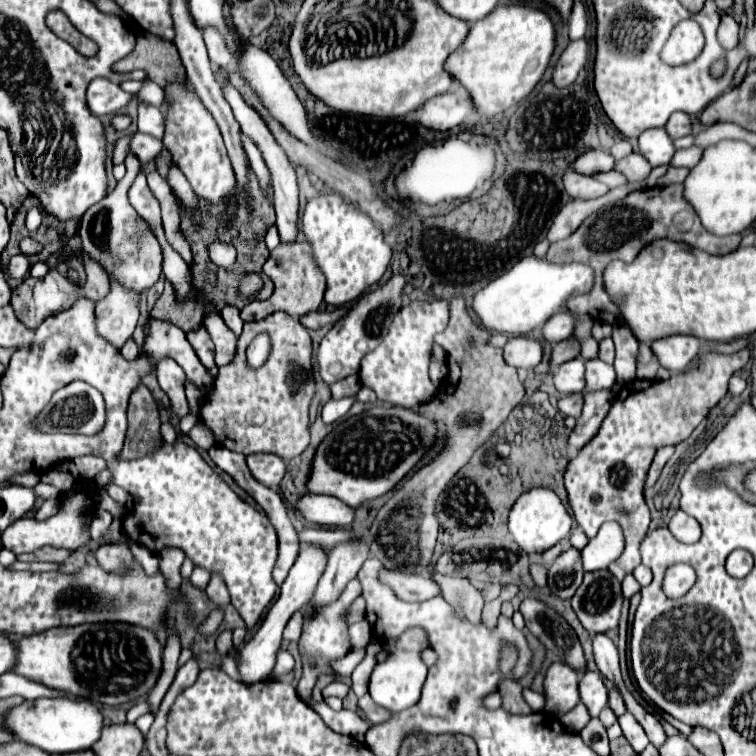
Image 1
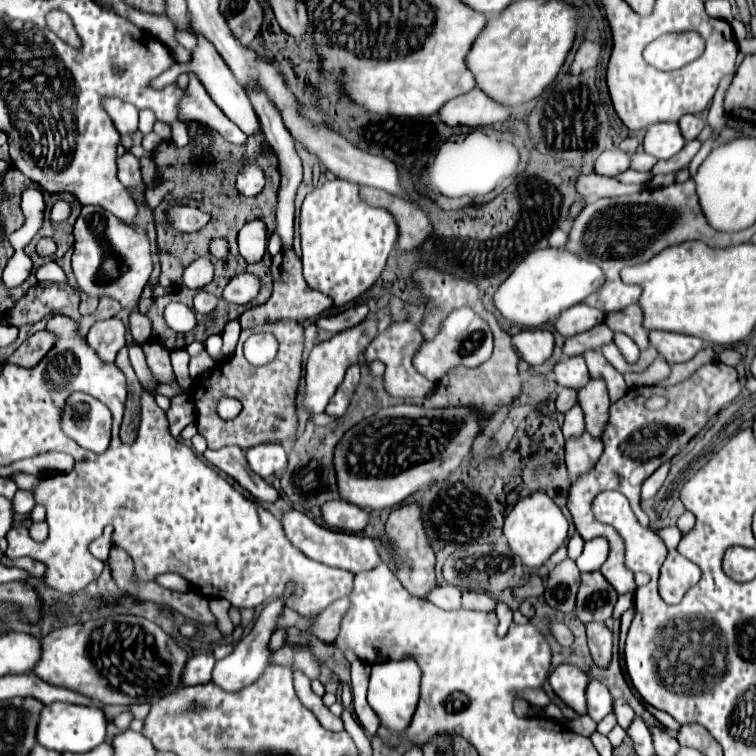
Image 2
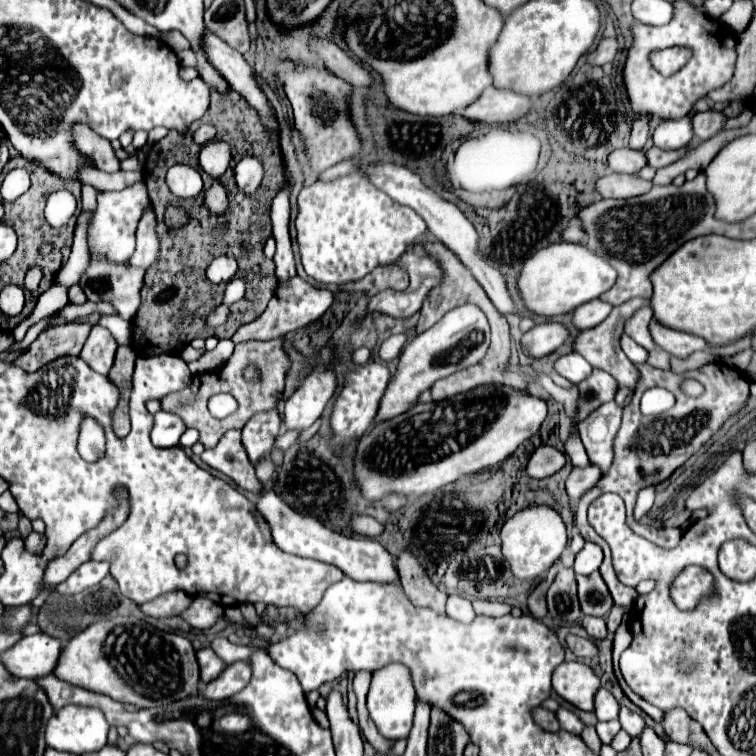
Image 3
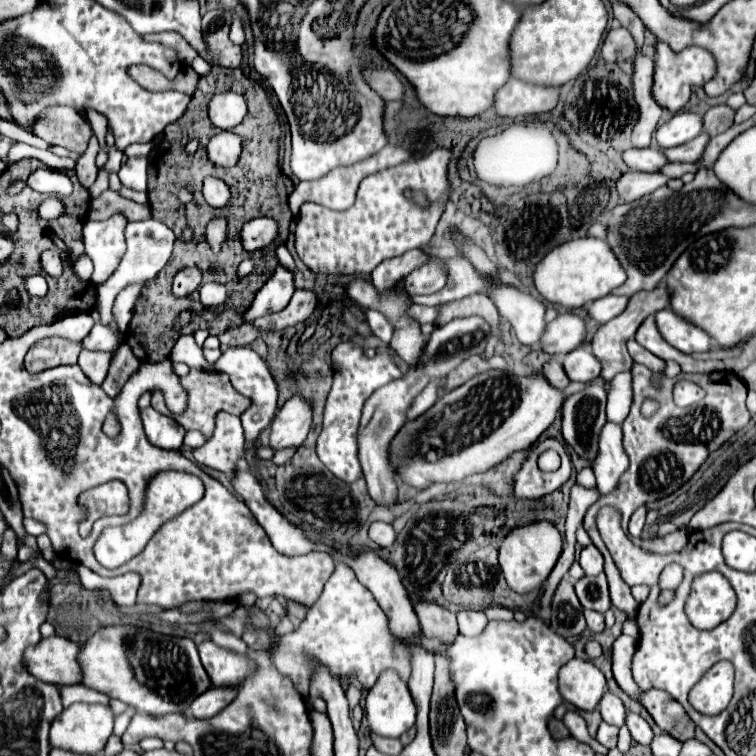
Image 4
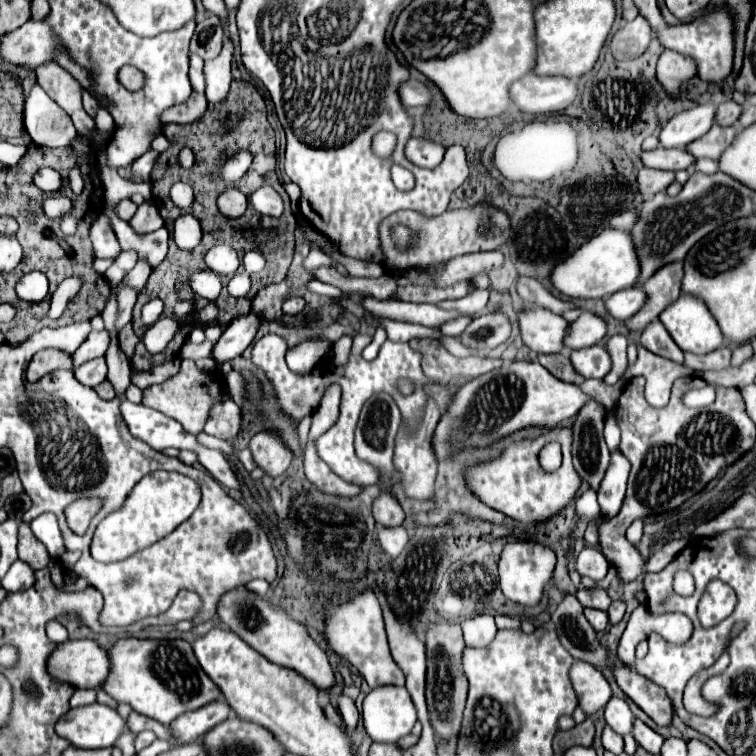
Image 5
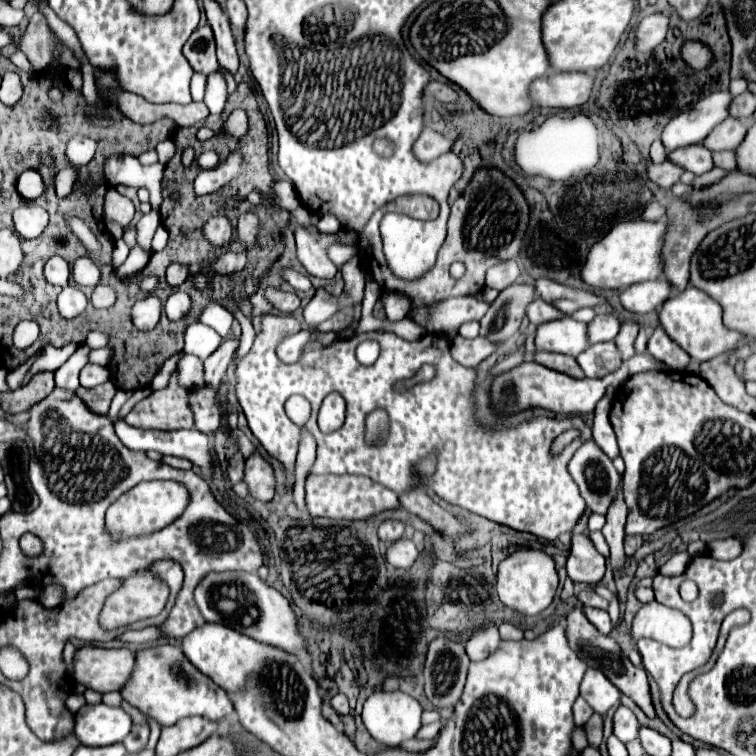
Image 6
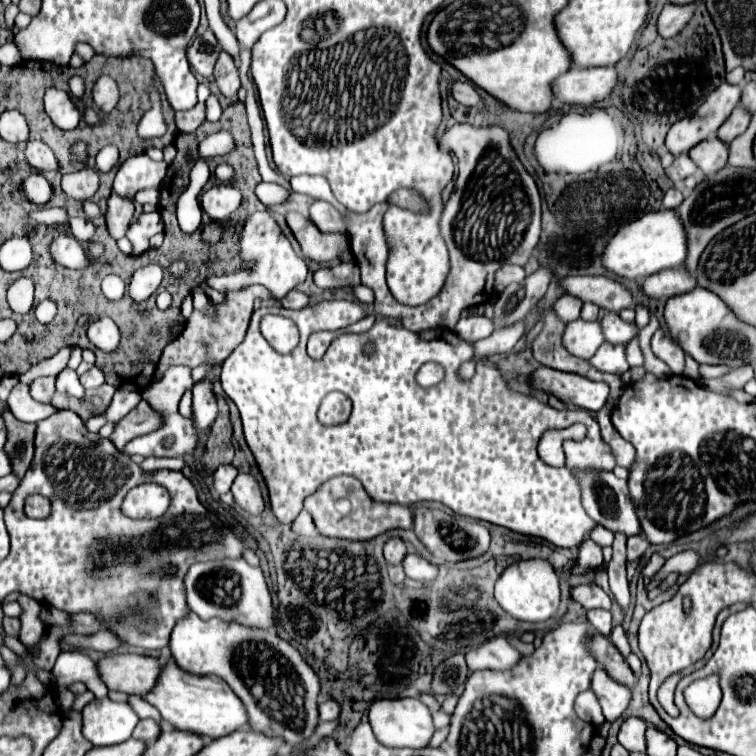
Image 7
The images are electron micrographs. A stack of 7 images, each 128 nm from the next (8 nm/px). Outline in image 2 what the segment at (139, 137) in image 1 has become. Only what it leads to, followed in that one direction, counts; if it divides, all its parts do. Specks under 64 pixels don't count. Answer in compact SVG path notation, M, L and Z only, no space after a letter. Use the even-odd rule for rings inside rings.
M130 150L126 152L126 156L118 158L118 180L130 190L130 192L138 192L138 196L144 200L144 190L140 188L142 184L142 176L140 176L140 158L134 156Z

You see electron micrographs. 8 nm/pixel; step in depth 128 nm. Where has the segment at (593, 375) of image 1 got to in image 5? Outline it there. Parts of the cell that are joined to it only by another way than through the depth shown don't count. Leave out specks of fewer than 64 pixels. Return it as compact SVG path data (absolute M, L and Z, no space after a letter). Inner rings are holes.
M620 450L610 452L610 464L600 482L600 492L598 492L598 502L606 516L614 516L620 510L626 492L628 472L630 472L630 462L626 460L626 456Z

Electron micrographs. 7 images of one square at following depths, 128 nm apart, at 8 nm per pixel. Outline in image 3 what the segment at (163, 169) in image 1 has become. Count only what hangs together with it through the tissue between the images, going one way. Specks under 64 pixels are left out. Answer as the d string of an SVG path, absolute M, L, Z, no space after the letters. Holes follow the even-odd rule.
M148 210L140 218L140 224L136 230L136 252L128 262L132 266L140 266L148 270L158 260L158 250L160 250L160 244L156 234L156 216L152 210Z

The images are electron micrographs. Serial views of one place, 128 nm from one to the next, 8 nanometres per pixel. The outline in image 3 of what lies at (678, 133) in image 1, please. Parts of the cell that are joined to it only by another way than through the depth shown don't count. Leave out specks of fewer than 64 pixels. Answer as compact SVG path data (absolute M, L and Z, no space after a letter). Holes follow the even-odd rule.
M706 110L706 112L696 112L692 116L692 132L694 138L698 140L708 140L710 136L718 134L724 126L724 114L716 112L716 110Z

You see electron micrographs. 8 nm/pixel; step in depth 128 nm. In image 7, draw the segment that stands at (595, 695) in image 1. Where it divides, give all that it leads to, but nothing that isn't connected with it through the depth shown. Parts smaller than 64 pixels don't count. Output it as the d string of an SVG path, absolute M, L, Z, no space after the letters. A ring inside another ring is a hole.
M630 716L622 722L620 732L618 732L618 742L628 750L628 752L644 752L646 750L646 724L644 720Z

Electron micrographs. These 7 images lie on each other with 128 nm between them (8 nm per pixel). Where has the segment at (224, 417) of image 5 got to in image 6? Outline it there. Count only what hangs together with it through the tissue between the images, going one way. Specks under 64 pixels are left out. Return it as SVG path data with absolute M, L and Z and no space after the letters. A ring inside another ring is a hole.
M198 388L190 394L190 406L194 412L194 425L203 433L211 434L222 426L222 406L218 400L218 390Z

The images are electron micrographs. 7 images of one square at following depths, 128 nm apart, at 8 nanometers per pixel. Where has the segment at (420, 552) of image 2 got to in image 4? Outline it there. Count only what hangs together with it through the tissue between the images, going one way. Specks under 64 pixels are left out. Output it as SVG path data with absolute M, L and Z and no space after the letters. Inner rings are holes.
M416 600L414 612L420 620L420 628L426 636L436 636L444 642L452 642L458 634L456 614L452 614L446 606L428 600Z

